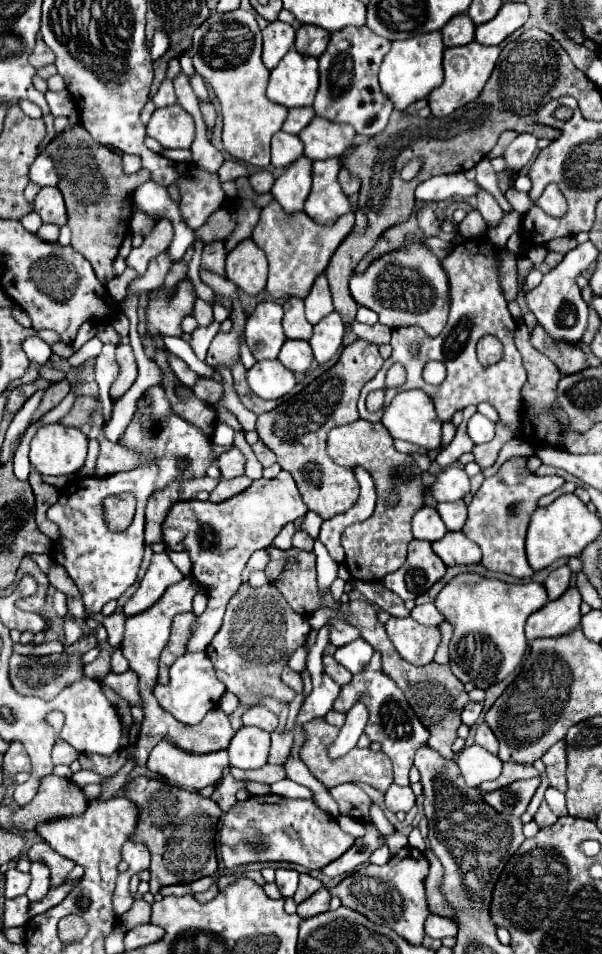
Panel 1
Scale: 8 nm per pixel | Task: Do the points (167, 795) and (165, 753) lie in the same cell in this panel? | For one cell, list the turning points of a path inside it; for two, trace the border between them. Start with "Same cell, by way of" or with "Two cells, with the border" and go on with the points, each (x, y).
Two cells, with the border (162, 778), (165, 781), (168, 781), (168, 784), (171, 784), (172, 786), (179, 786), (180, 788), (185, 788), (186, 790), (199, 791)

